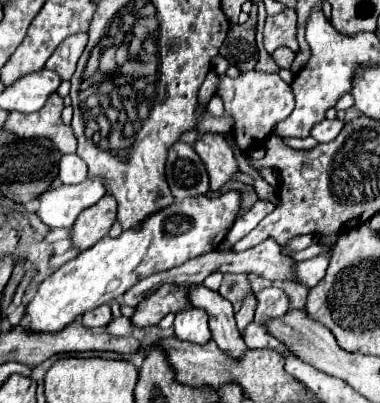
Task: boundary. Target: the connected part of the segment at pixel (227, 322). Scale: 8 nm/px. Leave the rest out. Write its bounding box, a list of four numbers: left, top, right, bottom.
[192,285,248,361]

